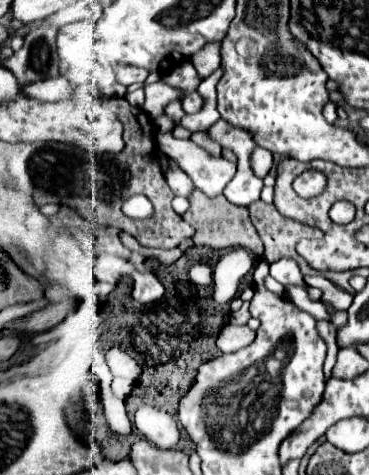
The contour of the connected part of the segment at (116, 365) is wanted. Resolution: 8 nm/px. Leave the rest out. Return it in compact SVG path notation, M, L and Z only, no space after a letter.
M110 348L106 352L106 362L108 362L114 376L122 376L122 378L128 378L128 380L136 380L140 376L140 366L136 364L136 360L130 358L120 348Z

